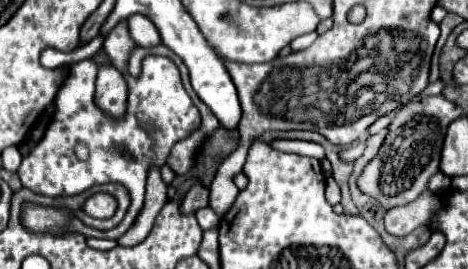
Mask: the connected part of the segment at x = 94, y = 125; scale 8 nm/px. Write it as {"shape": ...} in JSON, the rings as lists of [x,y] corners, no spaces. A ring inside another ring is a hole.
{"shape":[[[122,20],[124,24],[116,24],[116,28],[104,38],[104,44],[102,44],[102,50],[106,52],[106,56],[110,58],[112,66],[118,68],[128,84],[128,100],[126,100],[126,112],[122,116],[122,120],[118,118],[112,118],[110,114],[102,112],[96,104],[94,104],[94,82],[96,82],[96,64],[92,58],[88,60],[82,60],[78,64],[72,64],[70,66],[70,76],[66,78],[66,82],[62,84],[60,92],[56,94],[54,98],[54,104],[56,104],[56,112],[52,116],[52,122],[48,124],[44,136],[40,142],[34,144],[34,148],[30,150],[28,156],[22,158],[22,164],[18,168],[18,176],[22,176],[22,186],[36,192],[36,194],[42,194],[42,196],[52,196],[52,198],[58,198],[58,196],[74,196],[74,194],[80,194],[88,188],[92,188],[94,184],[104,184],[104,182],[120,182],[128,188],[130,192],[130,198],[132,198],[132,204],[124,216],[124,220],[104,232],[104,230],[96,230],[96,228],[86,228],[86,236],[92,236],[92,238],[110,238],[110,240],[118,240],[128,228],[130,224],[134,224],[140,208],[142,208],[142,202],[144,202],[144,188],[146,188],[146,176],[148,176],[148,170],[152,166],[158,166],[162,168],[170,156],[170,148],[178,142],[178,140],[184,140],[190,132],[194,132],[194,128],[198,128],[200,124],[200,112],[198,108],[194,106],[194,102],[190,100],[188,92],[184,90],[182,86],[182,80],[180,80],[180,72],[178,68],[174,66],[174,62],[166,62],[166,60],[156,60],[156,58],[146,58],[146,62],[142,64],[142,76],[140,78],[134,78],[126,72],[126,62],[130,58],[130,52],[136,48],[136,42],[128,36],[128,24],[126,20]],[[82,140],[90,146],[90,158],[88,160],[78,160],[76,154],[74,154],[74,146],[76,142]]]}

